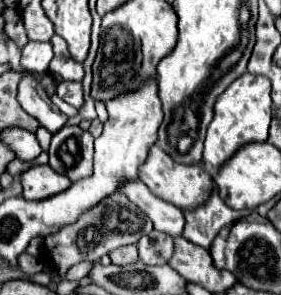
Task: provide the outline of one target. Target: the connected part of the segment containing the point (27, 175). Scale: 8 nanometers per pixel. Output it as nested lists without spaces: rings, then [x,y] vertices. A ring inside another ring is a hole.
[[[35,164],[21,176],[23,198],[25,200],[43,200],[51,194],[57,194],[71,186],[71,180],[65,174],[57,174],[49,164]]]

